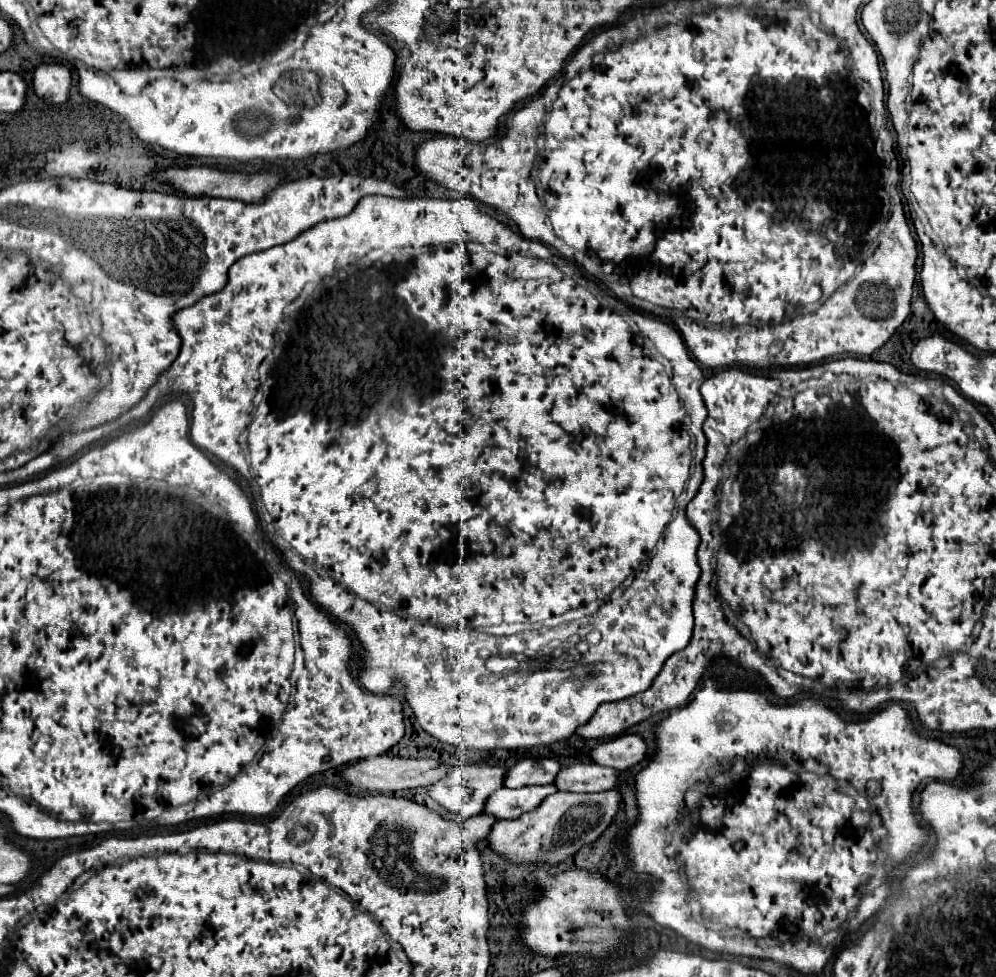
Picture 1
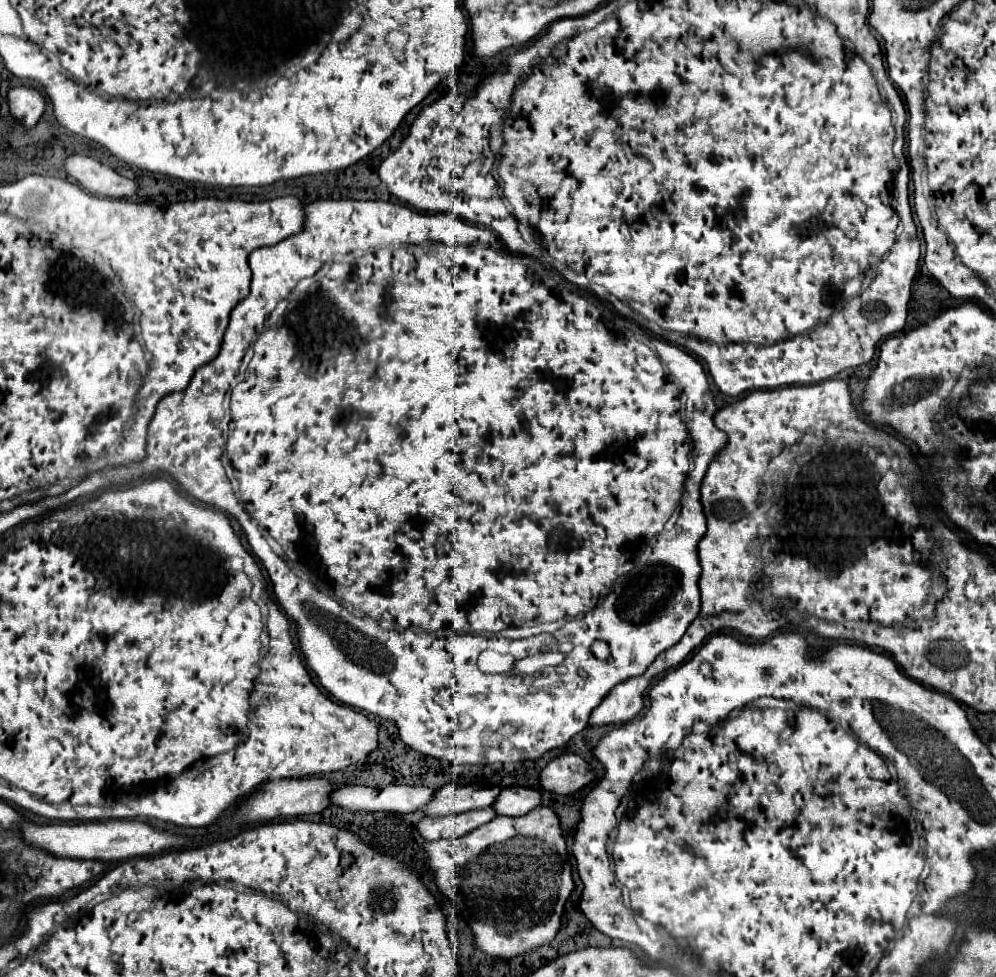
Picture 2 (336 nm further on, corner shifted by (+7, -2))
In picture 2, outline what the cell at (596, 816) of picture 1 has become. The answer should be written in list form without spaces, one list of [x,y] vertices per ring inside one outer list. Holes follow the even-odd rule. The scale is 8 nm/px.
[[[537,806],[525,816],[497,816],[493,822],[471,830],[453,840],[437,840],[425,844],[429,866],[435,872],[437,888],[447,894],[463,912],[475,934],[475,946],[495,958],[513,958],[531,948],[551,942],[559,930],[565,902],[575,884],[571,878],[571,860],[561,830],[559,816],[549,806]]]

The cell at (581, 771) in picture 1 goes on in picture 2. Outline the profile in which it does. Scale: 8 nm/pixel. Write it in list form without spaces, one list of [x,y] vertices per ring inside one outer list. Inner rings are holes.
[[[513,786],[501,790],[499,798],[495,800],[493,808],[497,814],[505,816],[523,816],[537,808],[541,804],[541,790],[535,788],[525,788],[525,786]]]

